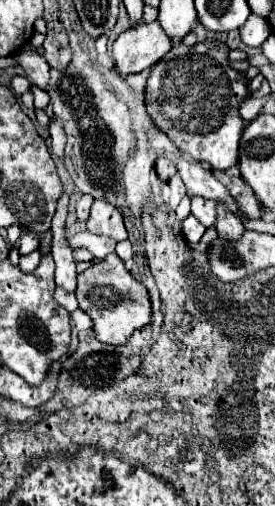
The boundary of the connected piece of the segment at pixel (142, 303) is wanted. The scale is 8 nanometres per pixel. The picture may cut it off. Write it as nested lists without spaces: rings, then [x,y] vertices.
[[[109,254],[93,268],[79,274],[77,300],[79,300],[79,308],[91,316],[95,336],[103,344],[111,344],[111,346],[125,344],[135,330],[151,324],[149,292],[141,282],[137,282],[127,272],[125,264],[117,254]]]

